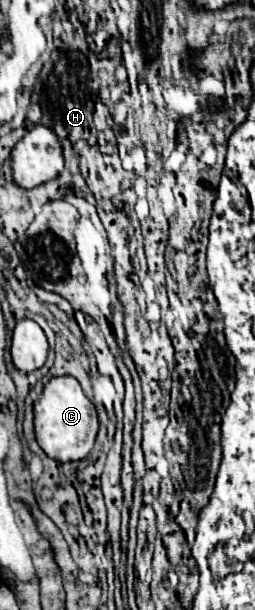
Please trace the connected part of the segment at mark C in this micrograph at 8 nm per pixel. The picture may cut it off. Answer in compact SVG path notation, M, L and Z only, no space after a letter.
M60 376L60 378L52 378L44 386L40 400L34 404L34 428L40 448L50 458L62 464L78 462L84 460L94 446L98 434L98 414L94 404L80 388L78 380L72 376Z

